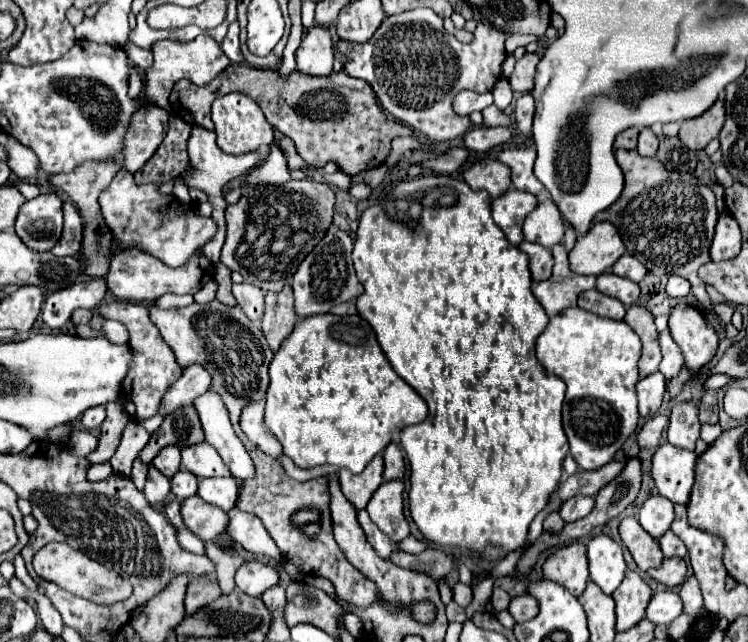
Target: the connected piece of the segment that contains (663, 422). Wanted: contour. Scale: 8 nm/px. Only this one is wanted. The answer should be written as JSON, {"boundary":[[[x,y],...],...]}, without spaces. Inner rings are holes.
{"boundary":[[[653,416],[651,420],[645,422],[645,426],[641,428],[641,436],[645,440],[645,444],[649,446],[659,446],[659,440],[661,440],[661,434],[663,434],[663,428],[669,424],[669,416]]]}

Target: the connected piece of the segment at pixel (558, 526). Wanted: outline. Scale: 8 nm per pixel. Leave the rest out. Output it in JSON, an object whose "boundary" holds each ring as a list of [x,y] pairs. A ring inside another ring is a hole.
{"boundary":[[[555,512],[549,514],[549,516],[545,518],[545,522],[543,522],[543,530],[545,530],[545,532],[561,532],[563,526],[565,526],[565,520],[561,520],[561,516],[555,514]]]}

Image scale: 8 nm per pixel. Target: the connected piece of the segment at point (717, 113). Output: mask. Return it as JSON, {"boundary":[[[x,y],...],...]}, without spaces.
{"boundary":[[[719,98],[705,114],[685,120],[679,130],[679,140],[689,150],[703,150],[713,138],[719,136],[725,122],[723,100]]]}

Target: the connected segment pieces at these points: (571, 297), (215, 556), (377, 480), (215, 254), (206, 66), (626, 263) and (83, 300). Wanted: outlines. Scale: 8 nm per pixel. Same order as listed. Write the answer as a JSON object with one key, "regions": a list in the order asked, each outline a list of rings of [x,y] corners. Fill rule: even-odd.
{"regions":[[[[563,242],[555,244],[551,254],[553,254],[553,262],[555,262],[551,278],[531,286],[533,296],[543,306],[543,310],[549,318],[569,306],[577,306],[577,296],[583,290],[595,288],[595,278],[579,276],[569,270],[567,248],[563,246]]],[[[215,542],[205,544],[205,554],[217,564],[217,582],[221,586],[221,594],[231,594],[235,588],[233,576],[235,570],[243,564],[243,556],[239,556],[237,552],[221,552]]],[[[377,454],[361,474],[351,474],[349,470],[339,470],[339,482],[345,498],[357,508],[363,510],[373,496],[373,492],[383,482],[383,456]]],[[[193,126],[193,130],[191,130],[191,136],[189,136],[189,140],[187,140],[187,154],[189,154],[189,164],[187,164],[185,172],[183,172],[179,178],[171,178],[169,182],[159,184],[159,194],[163,194],[163,196],[173,196],[173,186],[175,186],[175,182],[177,182],[177,180],[183,180],[187,188],[203,190],[203,192],[209,196],[209,202],[211,202],[211,206],[213,206],[213,216],[211,216],[211,218],[215,220],[218,231],[202,250],[205,256],[215,265],[220,260],[221,249],[226,236],[225,208],[227,208],[227,202],[225,202],[225,198],[223,198],[223,186],[225,186],[229,180],[239,178],[239,176],[245,176],[249,170],[257,168],[257,166],[261,164],[261,154],[259,154],[259,150],[247,152],[247,154],[243,154],[243,156],[225,154],[225,152],[221,152],[219,146],[215,144],[215,132],[213,132],[213,130],[199,128],[199,126]]],[[[197,36],[191,42],[159,40],[151,46],[151,52],[153,52],[153,64],[145,72],[145,98],[151,100],[151,104],[167,108],[167,112],[171,112],[169,94],[177,80],[187,78],[195,84],[209,84],[215,76],[219,76],[221,70],[225,70],[231,64],[211,36]]],[[[623,254],[611,268],[613,274],[617,276],[623,276],[623,278],[629,278],[633,282],[641,282],[643,276],[647,274],[647,268],[635,258],[635,256],[629,256],[629,254]]],[[[103,278],[75,282],[69,288],[53,292],[45,298],[41,318],[49,328],[59,330],[71,320],[75,308],[83,306],[93,310],[95,304],[99,304],[105,298],[105,292],[107,292],[107,284]]]]}

